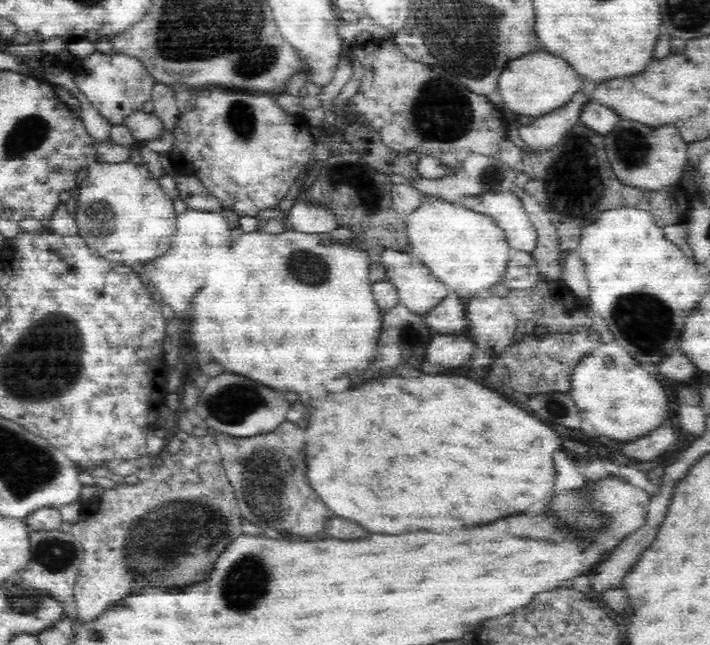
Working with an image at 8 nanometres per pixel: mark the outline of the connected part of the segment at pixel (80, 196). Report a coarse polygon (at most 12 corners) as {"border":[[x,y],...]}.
{"border":[[93,162],[79,238],[133,266],[162,256],[177,212],[146,165]]}

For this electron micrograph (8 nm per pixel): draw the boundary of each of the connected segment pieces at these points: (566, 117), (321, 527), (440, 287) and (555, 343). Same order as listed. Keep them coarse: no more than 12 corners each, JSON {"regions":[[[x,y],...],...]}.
{"regions":[[[578,89],[570,100],[522,122],[526,150],[548,148],[566,130],[582,123],[595,99]],[[286,420],[250,438],[212,428],[250,522],[330,534],[306,434]],[[382,250],[398,302],[418,314],[446,285],[414,254]],[[595,329],[522,339],[491,368],[520,392],[571,385],[574,367],[602,345]]]}

